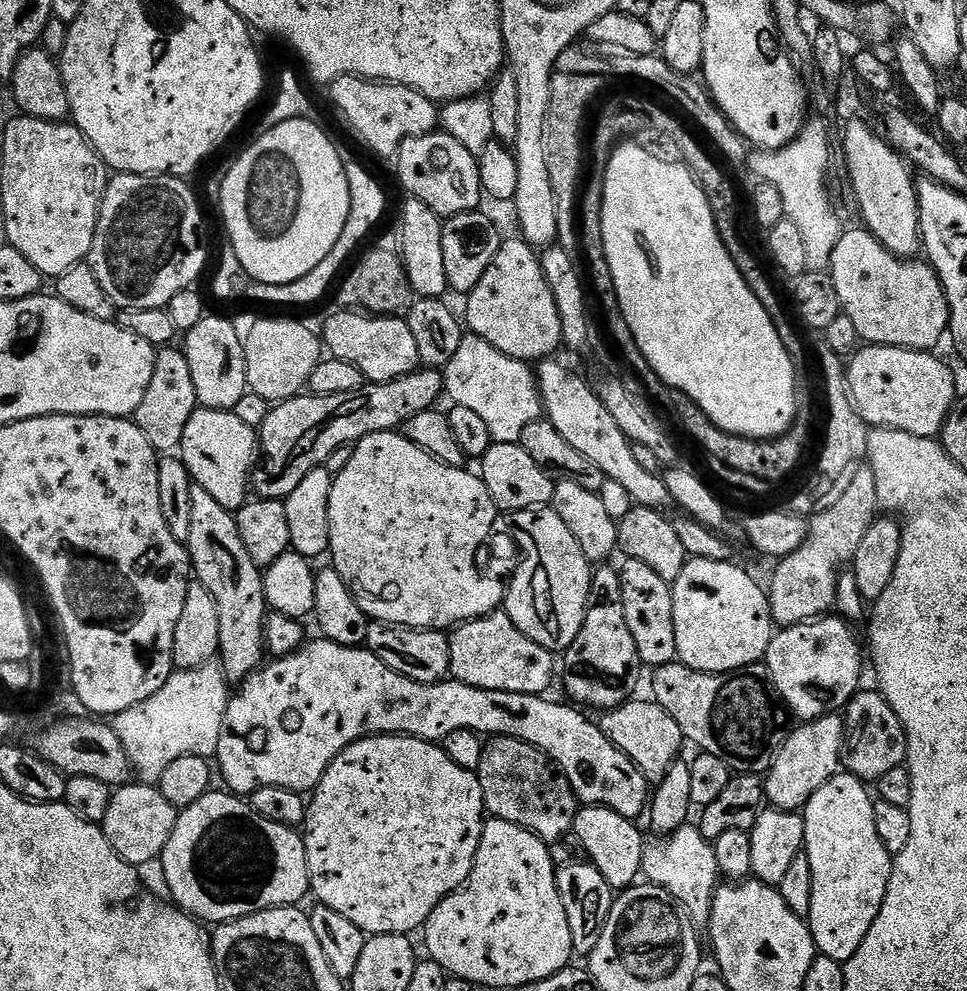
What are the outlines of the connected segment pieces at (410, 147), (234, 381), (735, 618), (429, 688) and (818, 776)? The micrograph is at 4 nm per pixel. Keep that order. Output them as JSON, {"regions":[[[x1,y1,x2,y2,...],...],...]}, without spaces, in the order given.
{"regions":[[[437,130,425,136,415,136,395,154,396,176,407,195,420,200,441,218,477,211,482,204,480,162,477,153,466,150,449,132]],[[208,314,187,332,185,340,188,341,182,344,182,351,190,362,197,401,205,408,235,409,236,403,249,391,242,332,230,321]],[[689,559,680,577,672,584,672,601,674,602,674,638,676,639,676,655,679,663,690,666,699,672,736,672,739,668,749,668,751,664,758,664,763,661,774,635,774,621,772,611,768,605,768,593,763,587,759,588,756,585,755,578,750,573,743,572,736,565,736,562]],[[323,638,309,639,304,647,298,649,297,652,291,652,290,655,281,656,271,662,273,664,265,663,257,668,255,672,250,672,244,677,242,683,237,687,241,688,237,692,235,689,234,695,229,699,228,709,222,718,222,734,218,738,218,750,214,760,218,765,219,775,221,772,224,775,225,782,228,783,225,784,227,791,241,798,251,797,252,793,258,791,259,788,269,788,270,786,278,786,301,794,311,793,320,784,320,779,326,774,330,762,334,762,334,758,338,758,338,754,342,754,342,750,346,750,346,746,350,746,355,740,361,740,364,736,399,734,401,736,416,736,420,740,443,742,446,734,454,734,454,730,470,730,471,732,487,734,489,737,513,736,522,742,533,744,535,748,541,748,552,759,557,768,563,772,581,805,612,808,630,821,635,821,636,816,642,815,643,812,645,815,646,809,649,807,650,785,647,778,642,774,642,770,638,770,638,766,634,766,634,762,630,762,630,758,626,758,626,754,622,754,622,750,618,750,618,746,614,746,614,742,610,742,610,738,606,738,606,734,602,734,600,725,595,719,587,720,583,716,585,713,571,703,568,703,569,705,559,704,556,700,547,700,549,697,544,694,531,696,530,694,514,694,506,690,482,690,478,686,466,686,462,682,451,678,445,678,439,684,414,682,414,678,406,678,402,674,390,670,390,666,386,666,386,662,382,662,382,658,378,658,373,652,368,651,367,647,351,648]],[[839,715,823,716,793,727,788,733,788,740,776,755,772,769,766,773,764,795,767,803,784,812,803,809,831,776,841,771,842,746,844,745,844,721]]]}

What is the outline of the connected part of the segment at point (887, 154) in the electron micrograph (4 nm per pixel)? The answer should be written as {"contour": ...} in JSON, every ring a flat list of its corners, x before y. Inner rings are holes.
{"contour":[[883,135,876,136,869,144,864,144,855,152,848,148,844,152,844,164,848,167,848,180,852,183,852,192,856,195,856,204,860,207,860,216,863,227,882,242,886,250,890,250,895,256,912,258,921,251,920,238,920,199,916,196,917,181,912,180,913,169,908,160,892,147]]}

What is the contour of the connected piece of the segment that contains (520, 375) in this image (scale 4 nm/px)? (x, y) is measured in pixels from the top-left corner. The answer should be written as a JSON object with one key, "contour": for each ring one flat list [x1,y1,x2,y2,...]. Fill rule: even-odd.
{"contour":[[465,334,457,352,454,353,454,358,450,358,450,362,442,371,447,399,452,399,451,403,455,407,474,410,474,414,480,415,482,422,486,422,486,430,490,430,492,439,497,444,520,443,522,430,526,430,530,422,541,419,544,404,540,400,540,386,535,371,525,361,510,358,502,354,502,350,494,350,494,346,490,346,490,342,482,338]]}

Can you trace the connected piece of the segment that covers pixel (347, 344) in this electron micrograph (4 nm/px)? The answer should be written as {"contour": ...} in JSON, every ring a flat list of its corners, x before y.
{"contour":[[336,310,324,324,322,344,327,351,328,348,332,351,329,352,331,359,350,362,363,374,365,381,373,384,397,380,421,367,414,334,410,334,410,326,404,318,365,314,360,310]]}

